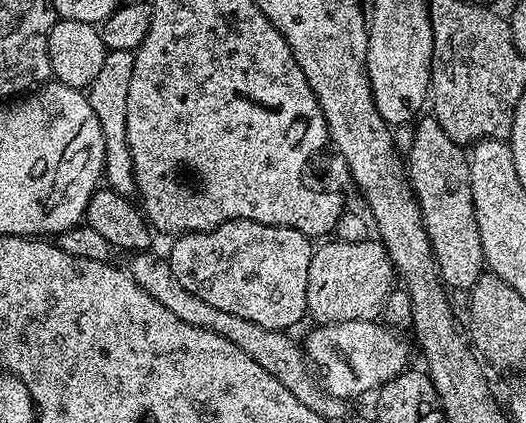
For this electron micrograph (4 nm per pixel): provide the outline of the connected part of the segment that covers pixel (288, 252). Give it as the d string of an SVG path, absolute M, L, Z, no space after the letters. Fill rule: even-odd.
M223 221L217 229L211 229L208 233L181 233L173 241L176 242L173 243L172 250L166 253L166 260L168 266L172 269L174 279L178 279L178 283L182 283L182 287L186 287L186 291L190 291L190 295L198 295L198 299L204 300L205 303L210 303L222 311L230 311L230 315L238 315L250 323L258 323L267 329L288 331L293 328L291 325L298 324L302 319L305 320L308 312L306 279L310 275L310 259L314 252L314 245L302 231L291 229L285 225L267 225L266 223L254 223L253 221Z

